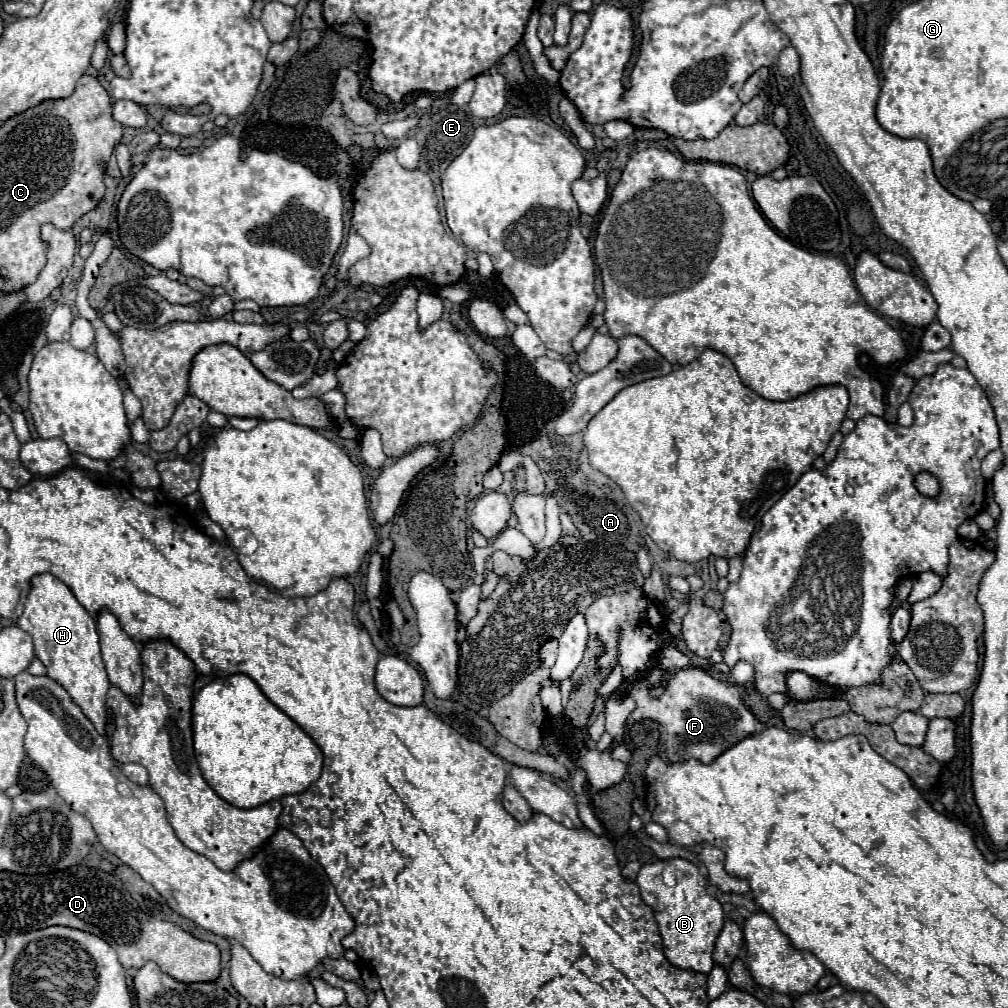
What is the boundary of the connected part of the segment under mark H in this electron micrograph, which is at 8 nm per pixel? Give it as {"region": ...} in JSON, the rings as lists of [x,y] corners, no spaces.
{"region":[[[40,573],[30,579],[30,593],[26,597],[24,613],[16,625],[32,635],[36,657],[46,665],[48,677],[58,681],[94,723],[96,731],[104,735],[106,725],[106,693],[110,681],[100,655],[96,619],[78,603],[66,583],[50,573]]]}

